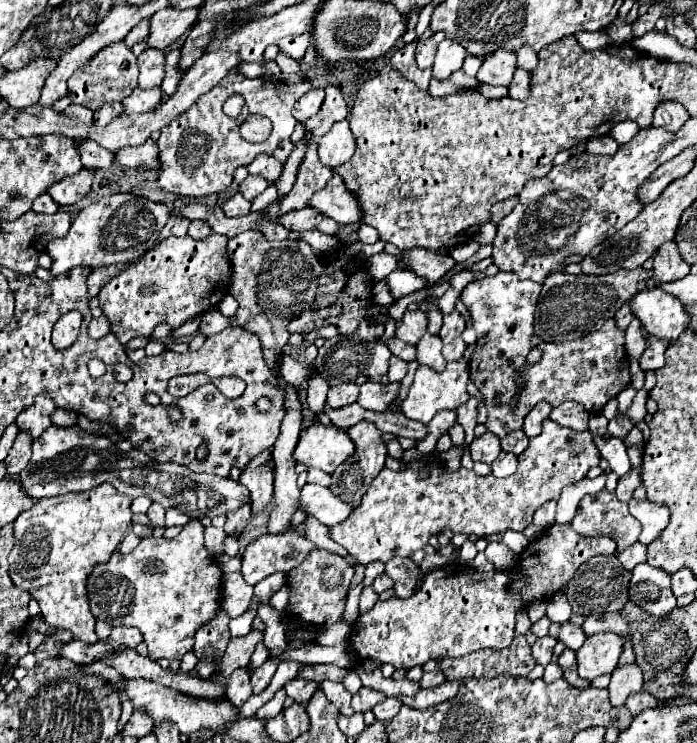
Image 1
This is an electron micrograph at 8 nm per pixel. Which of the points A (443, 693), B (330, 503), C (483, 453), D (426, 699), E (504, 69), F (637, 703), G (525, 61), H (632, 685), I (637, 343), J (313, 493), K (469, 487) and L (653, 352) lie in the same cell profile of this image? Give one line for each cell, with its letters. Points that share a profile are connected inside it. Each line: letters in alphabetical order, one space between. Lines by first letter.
A D
B J
C
E
F
G
H
I
K
L

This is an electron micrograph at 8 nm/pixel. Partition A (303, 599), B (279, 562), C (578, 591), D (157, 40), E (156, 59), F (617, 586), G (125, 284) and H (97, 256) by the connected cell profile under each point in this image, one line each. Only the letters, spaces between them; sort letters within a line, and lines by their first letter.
A
B
C F
D
E
G
H

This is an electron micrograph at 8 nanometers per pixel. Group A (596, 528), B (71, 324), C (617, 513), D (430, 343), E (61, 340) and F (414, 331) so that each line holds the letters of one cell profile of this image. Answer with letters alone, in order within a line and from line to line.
A C
B E
D
F

